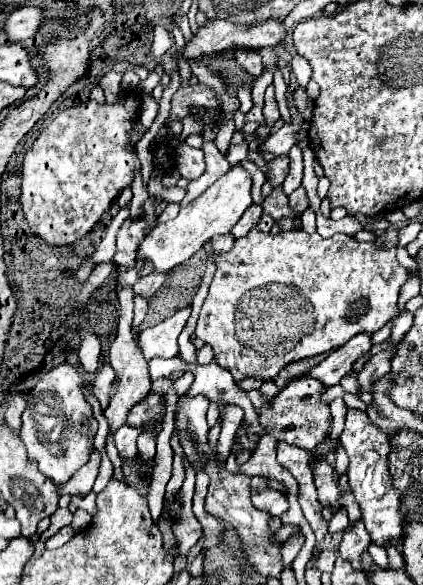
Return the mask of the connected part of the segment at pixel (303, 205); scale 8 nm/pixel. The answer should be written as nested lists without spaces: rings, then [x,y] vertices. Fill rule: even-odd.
[[[302,187],[290,195],[290,209],[294,213],[302,213],[308,209],[308,197],[306,197],[306,191]]]

